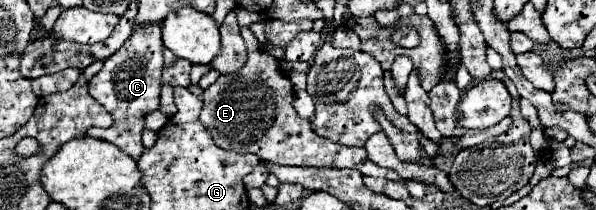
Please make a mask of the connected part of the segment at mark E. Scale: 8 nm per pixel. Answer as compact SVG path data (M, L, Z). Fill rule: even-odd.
M246 26L240 28L240 34L248 48L248 62L244 70L238 70L236 74L220 76L202 94L204 108L200 114L200 122L210 130L216 146L236 152L252 152L262 162L272 162L282 166L356 168L364 176L400 180L400 176L394 170L370 162L362 146L340 146L314 134L310 120L300 118L292 106L294 88L288 76L278 68L278 60L270 58L258 46L256 36L250 32L250 28Z

